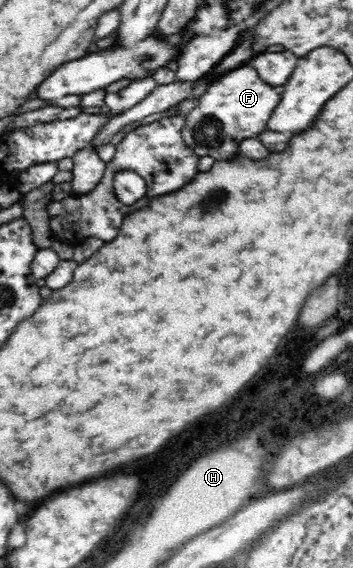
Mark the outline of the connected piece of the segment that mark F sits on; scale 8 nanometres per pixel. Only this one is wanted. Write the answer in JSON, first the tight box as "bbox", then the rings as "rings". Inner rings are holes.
{"bbox":[182,64,280,161],"rings":[[[242,64],[211,81],[206,92],[198,98],[198,106],[184,115],[187,122],[182,128],[182,137],[184,137],[186,145],[194,149],[198,158],[212,156],[216,161],[228,160],[239,152],[242,140],[256,137],[267,129],[278,102],[280,102],[280,89],[264,82],[251,64]]]}

